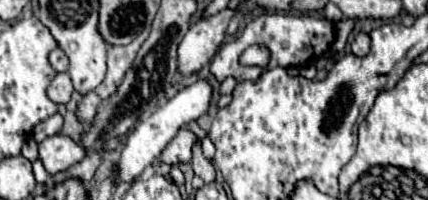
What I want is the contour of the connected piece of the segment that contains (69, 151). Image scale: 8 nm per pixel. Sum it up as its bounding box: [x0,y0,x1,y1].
[38,134,86,174]

